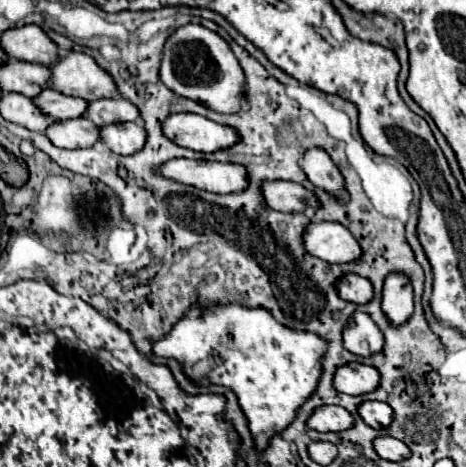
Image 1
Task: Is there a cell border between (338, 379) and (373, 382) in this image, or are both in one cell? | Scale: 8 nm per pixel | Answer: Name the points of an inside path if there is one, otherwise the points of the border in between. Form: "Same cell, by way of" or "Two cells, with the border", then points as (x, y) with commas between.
Same cell, by way of (355, 383)

